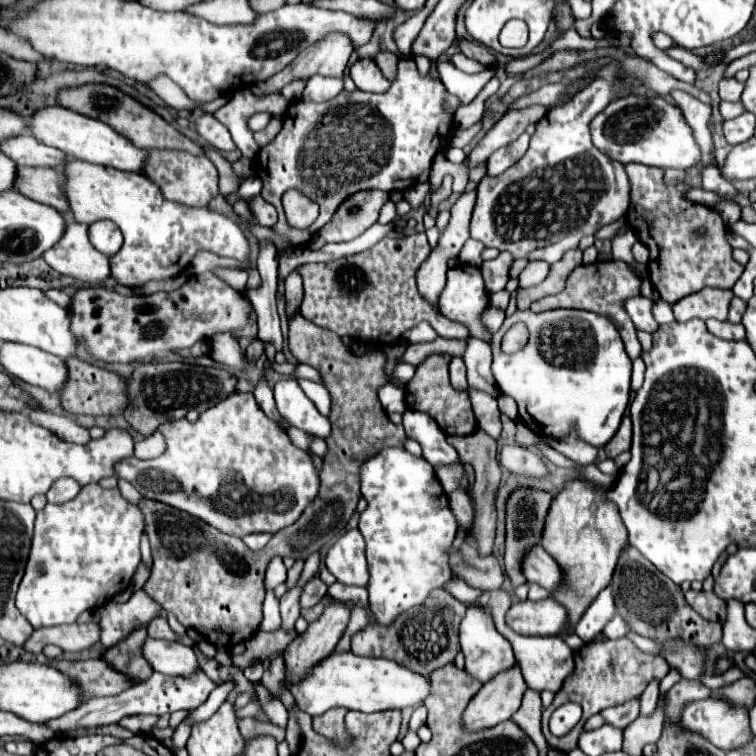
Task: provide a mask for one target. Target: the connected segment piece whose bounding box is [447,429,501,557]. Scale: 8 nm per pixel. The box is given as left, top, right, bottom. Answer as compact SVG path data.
M477 429L471 435L465 437L447 437L447 443L453 445L459 453L459 461L461 463L469 463L475 469L475 483L469 491L473 509L475 509L475 519L471 529L467 531L467 535L477 539L477 549L479 549L479 557L489 557L493 551L493 539L495 539L495 521L497 521L497 513L495 513L495 497L497 497L497 489L501 483L501 467L497 461L497 443L495 439L491 439L483 429Z

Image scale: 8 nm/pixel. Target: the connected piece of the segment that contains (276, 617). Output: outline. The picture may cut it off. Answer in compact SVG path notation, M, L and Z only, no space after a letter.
M275 593L265 595L265 605L263 605L263 631L275 631L281 627L281 611L279 611L279 599Z

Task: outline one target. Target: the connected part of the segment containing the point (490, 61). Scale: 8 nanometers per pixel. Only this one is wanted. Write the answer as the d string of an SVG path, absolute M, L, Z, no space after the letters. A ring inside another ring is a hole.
M461 41L459 45L461 45L461 51L463 51L463 55L467 55L467 57L471 57L471 59L479 61L479 63L481 63L481 65L485 65L485 67L491 67L491 65L495 65L495 63L497 63L497 57L495 57L495 53L493 53L491 49L487 49L487 47L479 45L479 43Z

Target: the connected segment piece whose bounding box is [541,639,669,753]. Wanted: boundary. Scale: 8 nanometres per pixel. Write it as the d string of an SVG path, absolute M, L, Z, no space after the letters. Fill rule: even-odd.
M617 639L617 641L605 641L605 643L597 643L597 641L585 643L575 653L575 671L567 679L565 687L555 695L553 703L547 709L543 709L541 725L543 725L543 735L547 739L547 745L551 749L557 749L557 751L563 751L563 753L573 751L577 747L577 739L583 731L583 725L591 715L601 713L607 707L615 707L619 703L625 703L631 697L639 697L645 691L645 687L651 679L663 679L667 673L669 673L669 663L663 657L643 653L629 639ZM569 701L581 705L583 717L565 737L553 737L551 731L549 731L549 725L547 725L549 715L557 707L561 707L563 703L569 703Z

